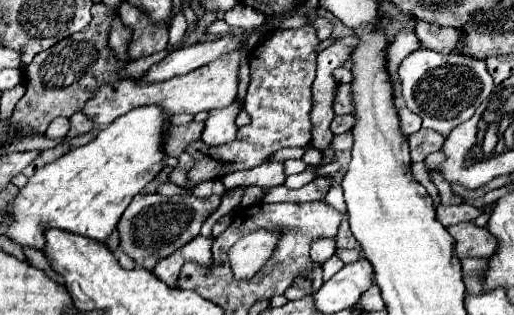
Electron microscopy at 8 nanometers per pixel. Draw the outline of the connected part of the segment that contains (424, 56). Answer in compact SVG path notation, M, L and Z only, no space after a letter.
M425 48L415 50L415 54L403 58L399 66L399 80L407 108L421 116L423 128L431 128L445 138L457 124L473 116L473 112L495 86L483 60L457 54L445 56Z

